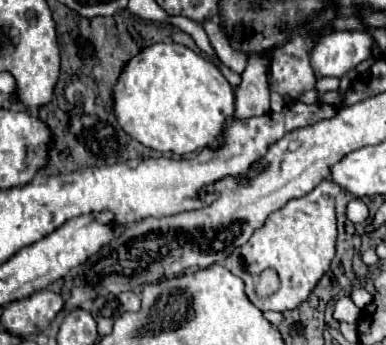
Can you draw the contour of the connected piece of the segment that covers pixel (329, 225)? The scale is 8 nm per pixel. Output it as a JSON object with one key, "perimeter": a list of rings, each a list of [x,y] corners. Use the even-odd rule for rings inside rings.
{"perimeter":[[[325,180],[319,186],[315,186],[313,192],[309,192],[303,198],[295,198],[291,202],[287,202],[281,210],[269,214],[269,218],[265,220],[265,224],[253,232],[253,236],[249,238],[249,242],[245,246],[239,246],[229,260],[229,270],[239,276],[245,282],[245,294],[247,298],[261,310],[291,310],[295,306],[299,306],[301,300],[307,300],[307,296],[311,294],[311,290],[315,288],[315,284],[319,282],[319,278],[329,270],[329,264],[335,256],[335,240],[337,240],[337,216],[335,216],[335,196],[341,192],[341,188],[331,182]],[[265,268],[273,268],[277,270],[279,278],[281,278],[281,286],[275,294],[267,296],[267,298],[259,298],[255,294],[255,284],[259,278],[259,272]]]}

